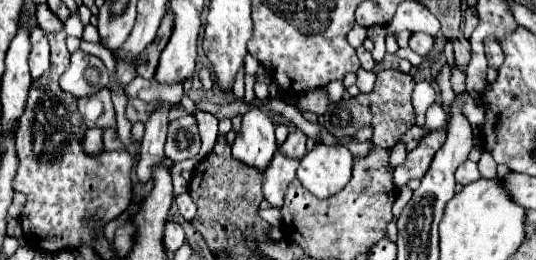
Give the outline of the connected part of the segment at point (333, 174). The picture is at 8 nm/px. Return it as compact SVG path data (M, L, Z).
M316 145L306 153L298 167L298 179L314 197L328 199L336 195L352 177L352 153L346 147Z

